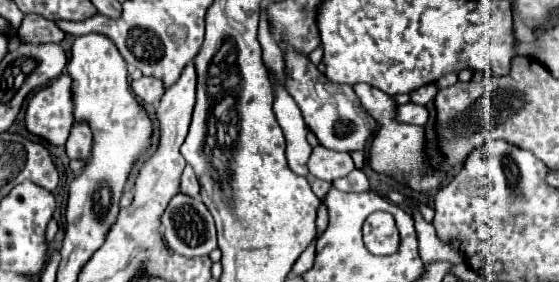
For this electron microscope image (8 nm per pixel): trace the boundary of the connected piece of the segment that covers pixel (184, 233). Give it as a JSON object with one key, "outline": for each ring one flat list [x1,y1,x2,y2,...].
{"outline":[[177,193,169,201,161,221,163,221,163,239,171,251,185,257,197,257,197,255,209,255,213,249,217,249,213,217,199,197,187,197,183,193]]}

